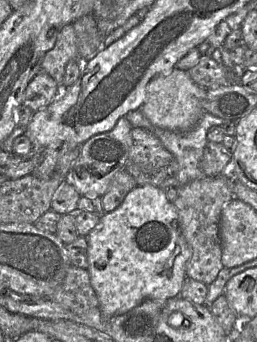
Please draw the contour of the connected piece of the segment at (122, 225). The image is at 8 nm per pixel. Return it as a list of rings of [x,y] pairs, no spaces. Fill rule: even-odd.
[[[137,185],[126,195],[119,207],[103,213],[96,226],[85,237],[88,243],[87,271],[104,316],[124,314],[145,300],[164,305],[168,299],[179,297],[191,250],[181,233],[177,210],[160,187]]]

